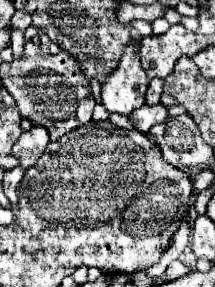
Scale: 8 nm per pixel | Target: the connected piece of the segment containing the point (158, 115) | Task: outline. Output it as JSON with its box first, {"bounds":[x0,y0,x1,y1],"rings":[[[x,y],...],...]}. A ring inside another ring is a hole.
{"bounds":[129,103,169,133],"rings":[[[161,103],[153,105],[153,107],[143,105],[143,107],[139,107],[137,111],[133,111],[133,113],[129,115],[131,123],[135,125],[135,129],[137,129],[137,131],[143,131],[143,133],[149,133],[149,129],[151,129],[153,125],[163,123],[167,117],[169,117],[169,109],[163,107]]]}

